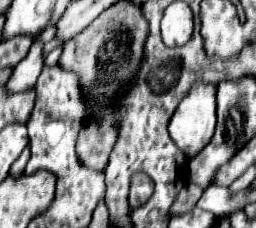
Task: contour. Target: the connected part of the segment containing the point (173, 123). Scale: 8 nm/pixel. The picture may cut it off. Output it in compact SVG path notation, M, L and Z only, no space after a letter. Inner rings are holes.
M194 84L170 120L170 138L188 156L196 156L210 142L216 126L216 88Z

